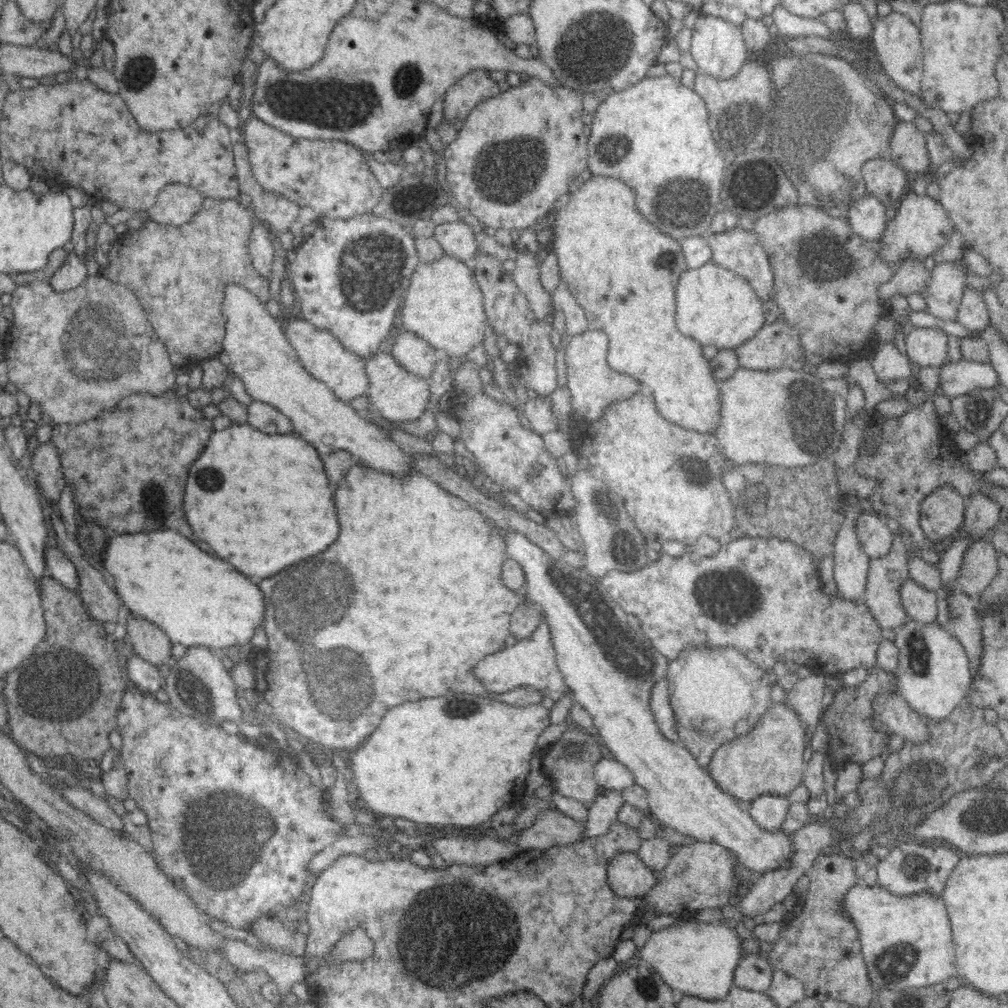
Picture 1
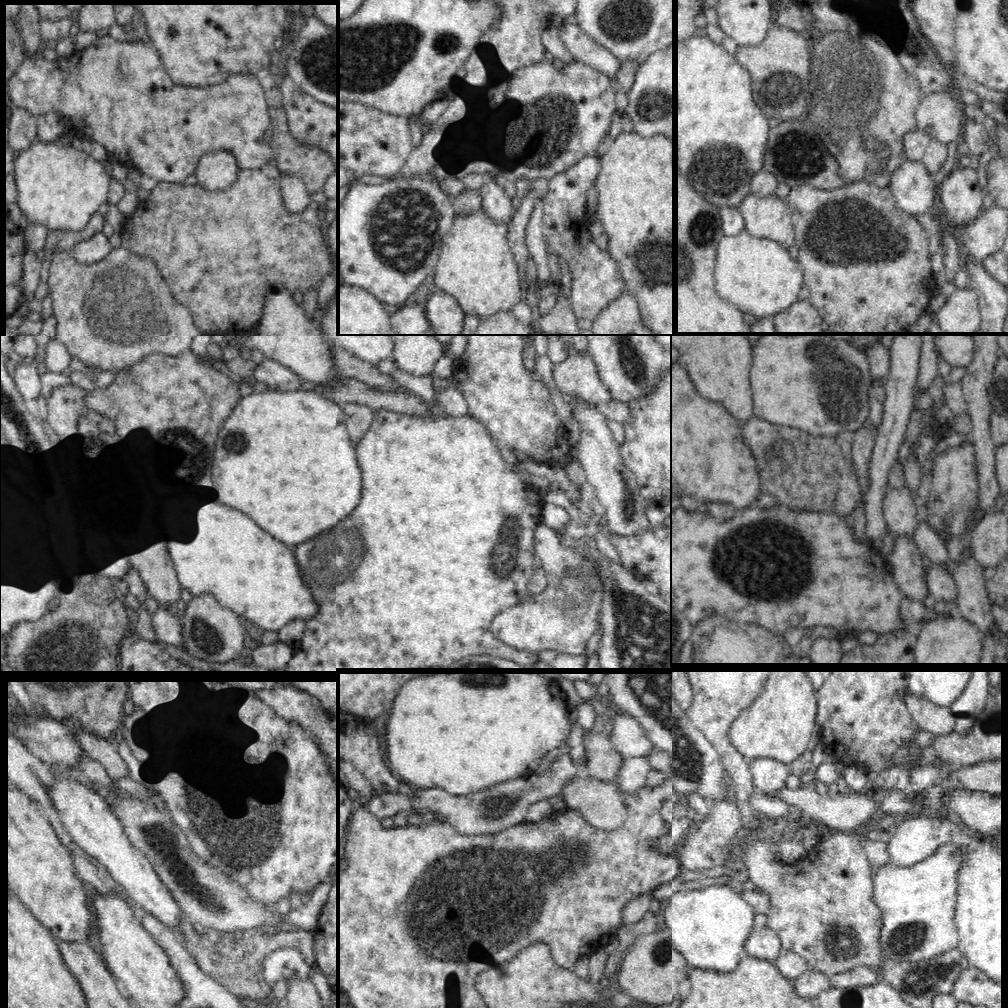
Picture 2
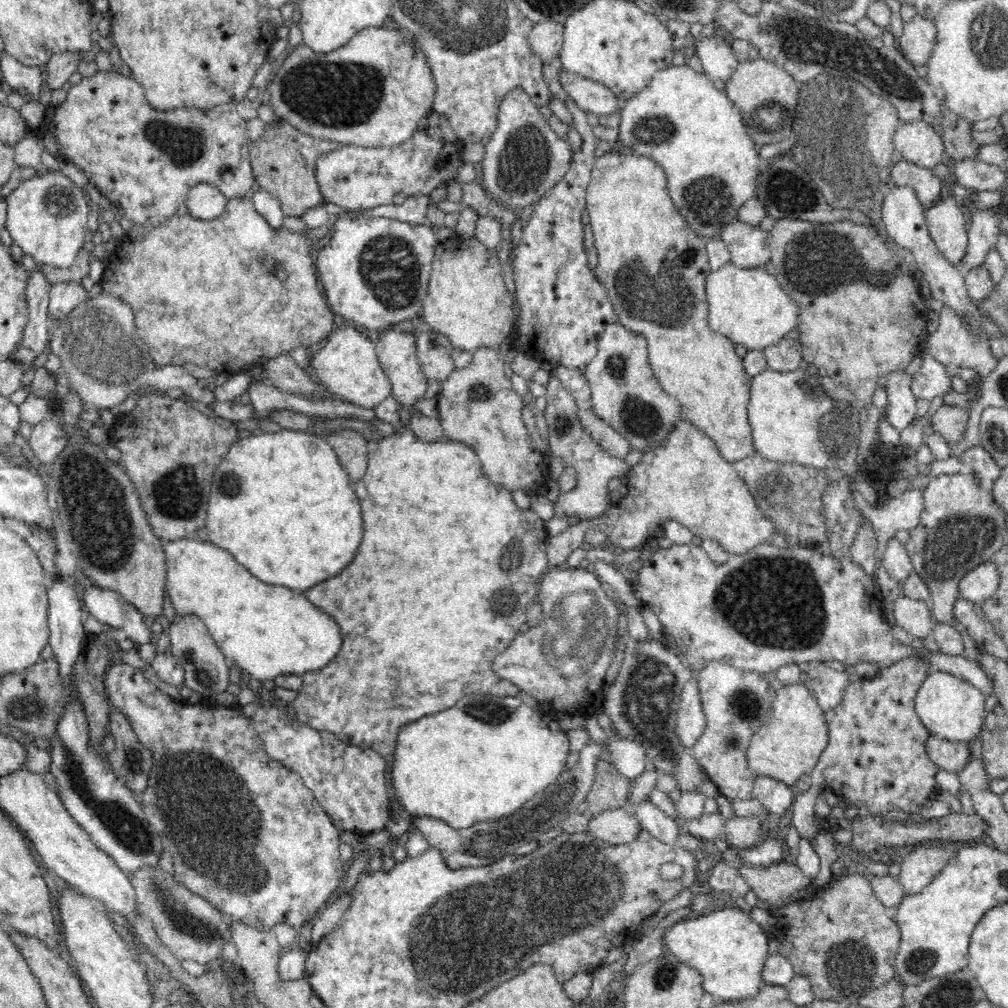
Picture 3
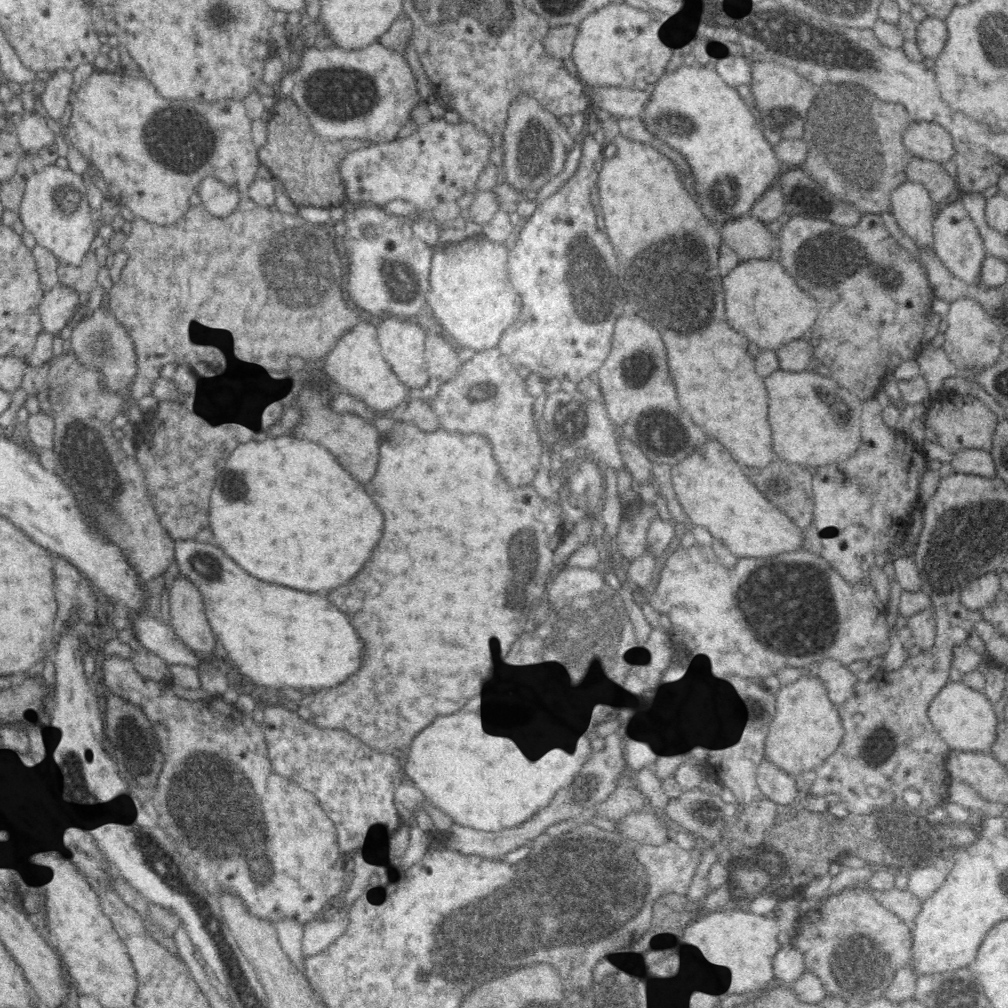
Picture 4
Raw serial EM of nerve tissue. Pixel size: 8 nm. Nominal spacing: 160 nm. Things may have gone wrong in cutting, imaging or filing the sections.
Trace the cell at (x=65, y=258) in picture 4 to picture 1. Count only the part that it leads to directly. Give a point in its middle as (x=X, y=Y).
(x=17, y=231)

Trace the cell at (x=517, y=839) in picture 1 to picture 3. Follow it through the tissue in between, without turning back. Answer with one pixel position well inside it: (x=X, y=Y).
(x=619, y=826)

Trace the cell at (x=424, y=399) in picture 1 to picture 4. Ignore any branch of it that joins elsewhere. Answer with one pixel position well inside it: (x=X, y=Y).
(x=402, y=342)

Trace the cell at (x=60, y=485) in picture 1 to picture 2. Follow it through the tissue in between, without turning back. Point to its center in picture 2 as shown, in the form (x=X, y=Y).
(x=66, y=406)

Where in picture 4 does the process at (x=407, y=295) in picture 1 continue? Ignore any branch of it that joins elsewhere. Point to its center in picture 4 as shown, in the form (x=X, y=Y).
(x=470, y=291)

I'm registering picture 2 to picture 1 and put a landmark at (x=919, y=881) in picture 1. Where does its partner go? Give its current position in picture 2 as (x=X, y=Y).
(x=918, y=855)

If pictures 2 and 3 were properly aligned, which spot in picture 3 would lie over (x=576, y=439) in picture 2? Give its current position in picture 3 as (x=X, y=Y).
(x=564, y=475)

